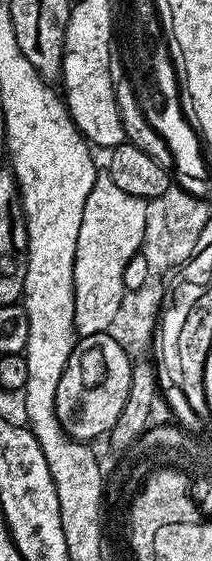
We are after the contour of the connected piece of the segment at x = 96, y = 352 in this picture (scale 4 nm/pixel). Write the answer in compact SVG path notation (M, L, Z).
M108 332L91 334L90 336L80 337L73 345L73 353L63 370L63 378L59 378L59 390L55 394L55 410L63 430L72 440L82 442L94 442L100 438L108 437L112 432L115 422L119 422L119 414L123 414L123 406L127 406L127 394L131 390L131 374L133 364L131 358L111 338Z

